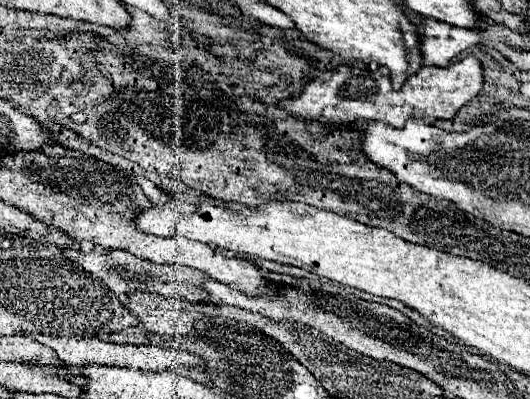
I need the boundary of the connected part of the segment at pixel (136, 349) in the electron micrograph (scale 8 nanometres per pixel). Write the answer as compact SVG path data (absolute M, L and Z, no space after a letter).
M33 334L37 342L53 348L57 358L67 366L119 366L119 368L139 368L161 372L161 348L147 346L131 346L131 344L109 344L97 338L73 338L73 336L49 336L49 334Z

